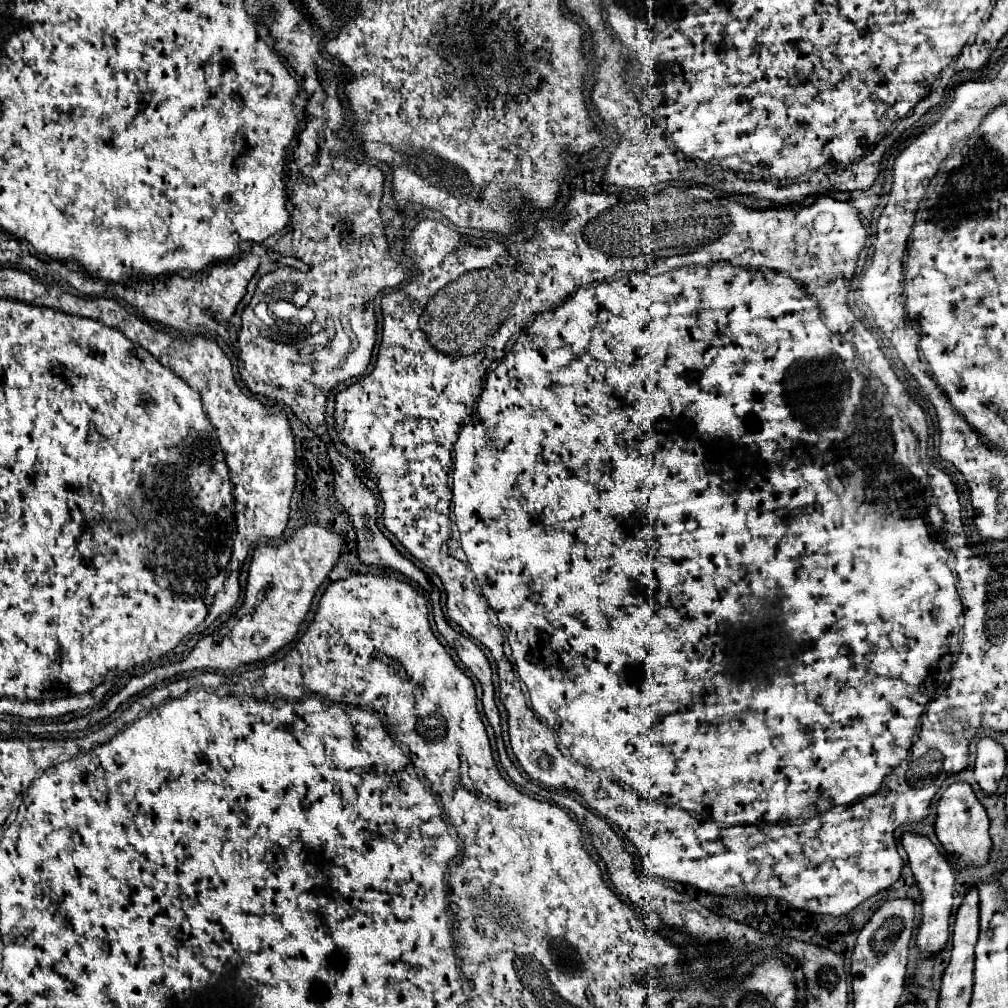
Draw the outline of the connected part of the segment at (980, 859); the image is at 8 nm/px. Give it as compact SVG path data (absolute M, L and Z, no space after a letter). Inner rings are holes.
M967 782L951 784L939 800L935 832L947 854L955 856L955 870L967 866L985 866L989 862L991 838L989 838L989 818L983 804L977 800L975 792Z

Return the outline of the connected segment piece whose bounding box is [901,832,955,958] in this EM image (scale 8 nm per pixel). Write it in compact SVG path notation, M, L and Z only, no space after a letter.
M905 832L901 840L907 856L909 866L913 870L913 876L917 880L917 886L921 890L921 924L917 932L915 946L919 948L919 958L931 958L945 950L945 944L949 940L949 918L953 908L953 892L955 892L955 872L949 864L949 860L939 854L939 850L931 844L929 838Z

